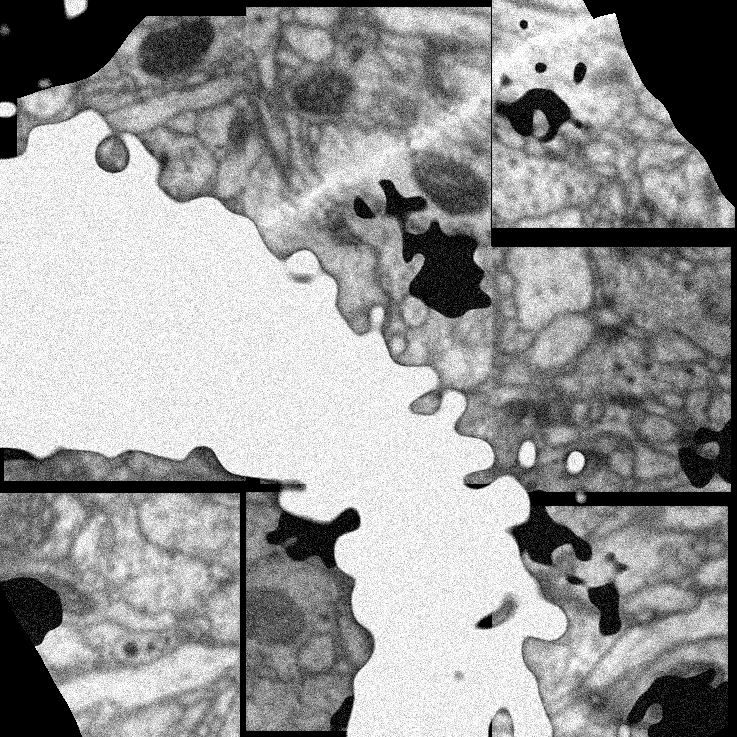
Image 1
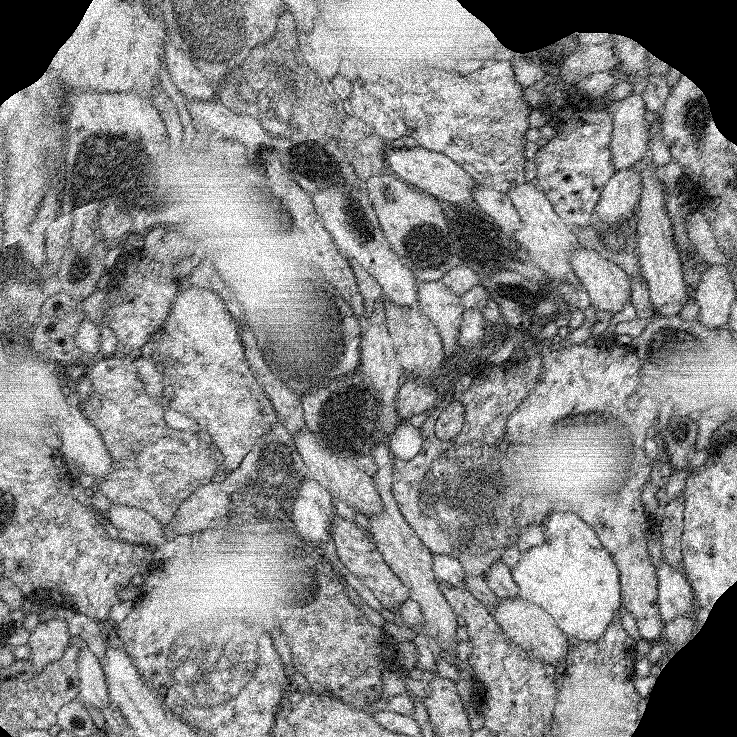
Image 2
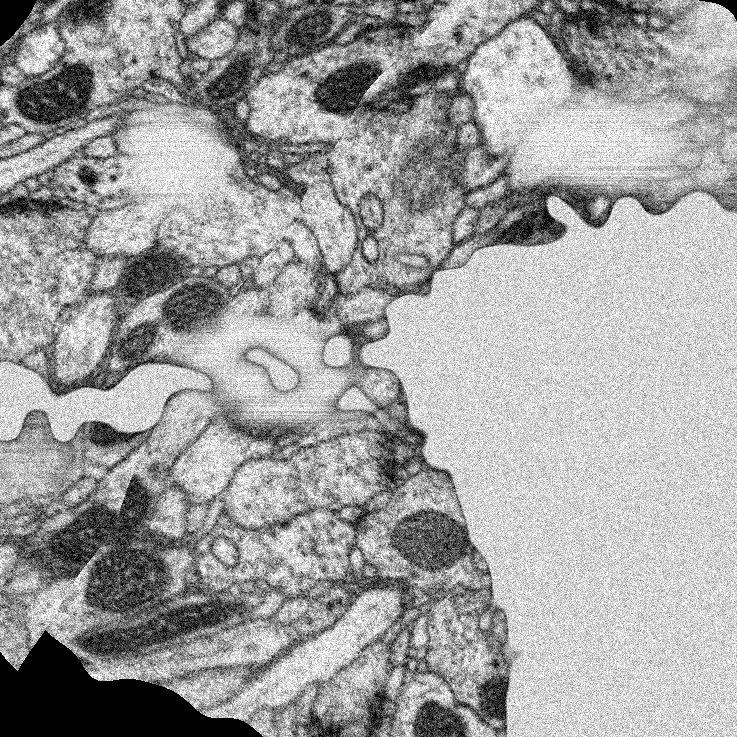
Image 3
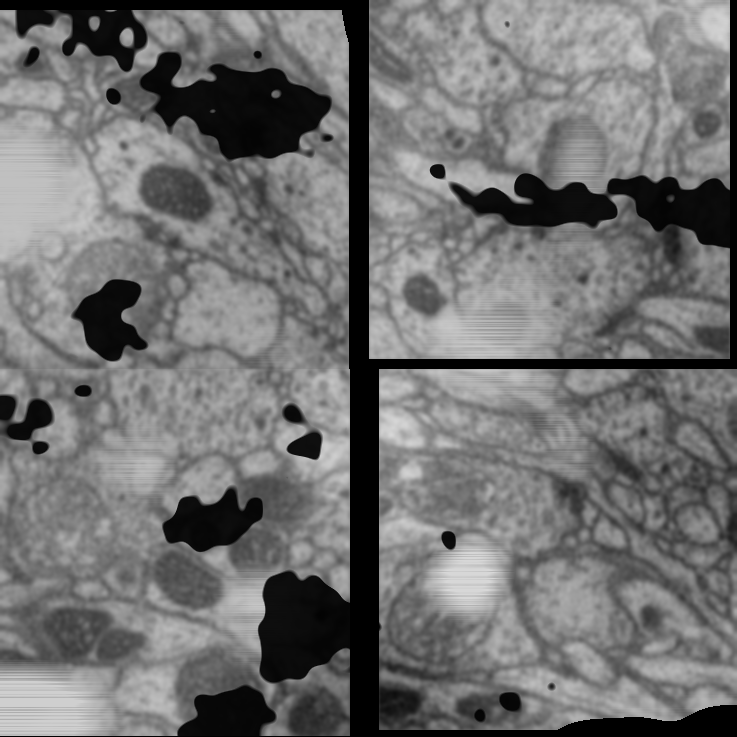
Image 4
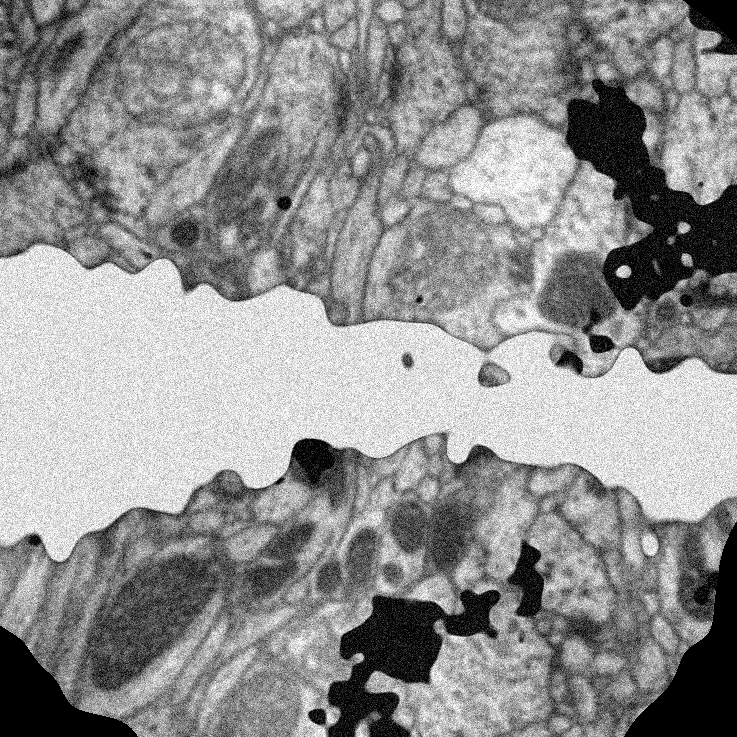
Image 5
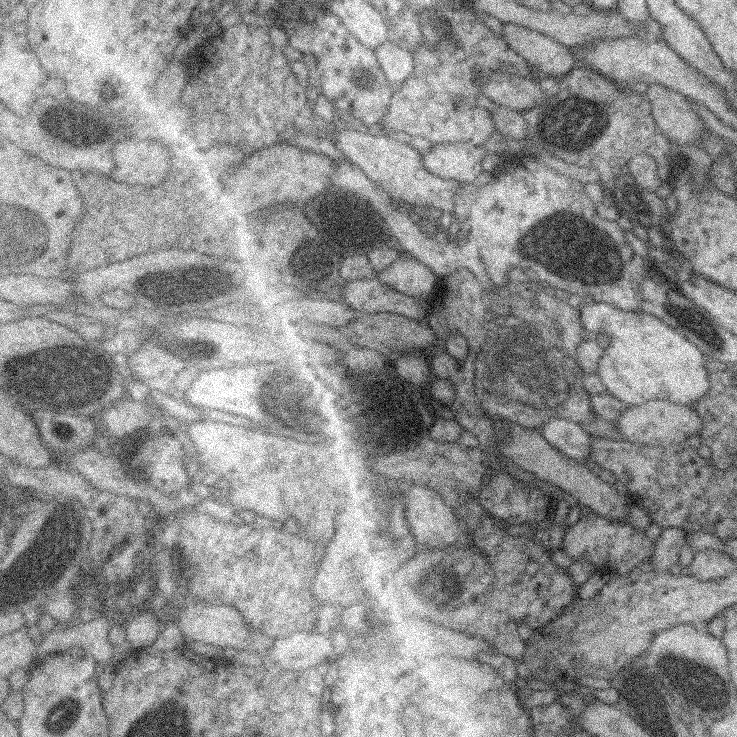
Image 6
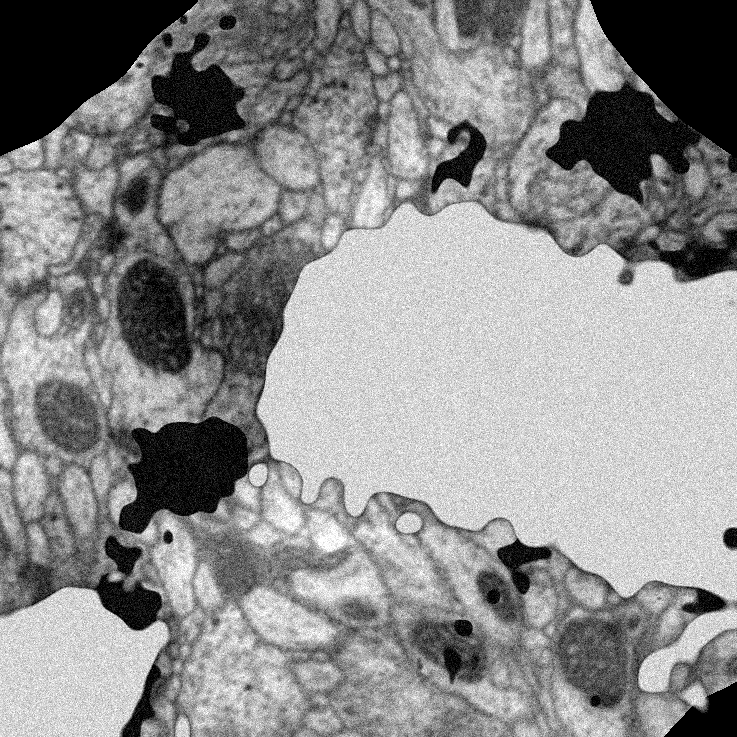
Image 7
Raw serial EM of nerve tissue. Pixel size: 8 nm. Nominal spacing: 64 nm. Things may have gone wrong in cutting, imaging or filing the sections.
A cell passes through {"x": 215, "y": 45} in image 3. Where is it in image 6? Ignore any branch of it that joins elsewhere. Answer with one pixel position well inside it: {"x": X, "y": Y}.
{"x": 546, "y": 54}

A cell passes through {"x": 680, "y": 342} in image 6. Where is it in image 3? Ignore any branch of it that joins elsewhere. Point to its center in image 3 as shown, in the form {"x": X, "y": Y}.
{"x": 517, "y": 75}

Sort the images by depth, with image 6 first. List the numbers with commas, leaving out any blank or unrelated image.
6, 7, 2, 5, 4, 1, 3

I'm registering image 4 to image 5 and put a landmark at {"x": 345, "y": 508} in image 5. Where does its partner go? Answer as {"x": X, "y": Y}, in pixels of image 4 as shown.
{"x": 219, "y": 639}

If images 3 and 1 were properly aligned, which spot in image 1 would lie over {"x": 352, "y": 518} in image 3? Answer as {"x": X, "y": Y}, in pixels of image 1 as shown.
{"x": 222, "y": 578}

